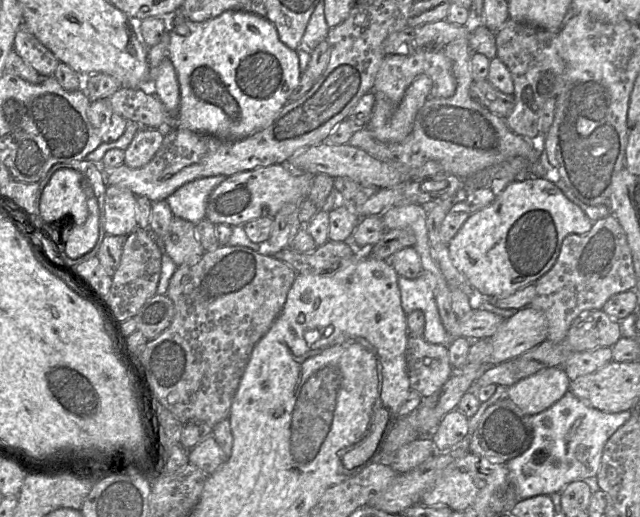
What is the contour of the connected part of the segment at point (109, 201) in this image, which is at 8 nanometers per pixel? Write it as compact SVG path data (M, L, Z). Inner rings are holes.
M107 185L105 192L105 231L126 237L137 227L137 197L128 189Z

